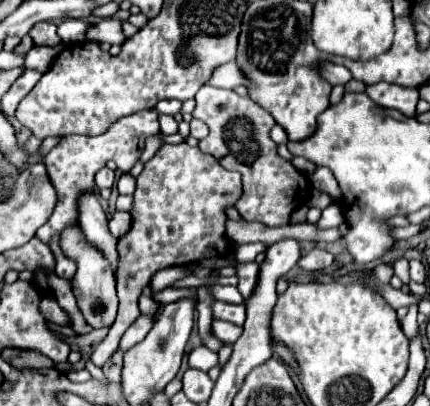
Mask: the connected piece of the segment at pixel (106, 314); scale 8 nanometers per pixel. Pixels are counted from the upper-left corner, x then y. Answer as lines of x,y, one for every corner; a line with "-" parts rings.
78,227
64,229
60,245
62,245
62,251
66,253
66,257
74,259
76,265
78,265
78,271
76,271
76,275
74,275
74,279
72,279
72,291
74,291
74,295
76,295
78,307
80,307
80,311
84,313
88,325
94,327
94,329
106,329
106,327
110,327
112,321
116,319
118,295
116,295
115,275
112,273
108,261
104,259
104,255
102,255
98,249
94,249
94,247
86,241
82,229
78,229

